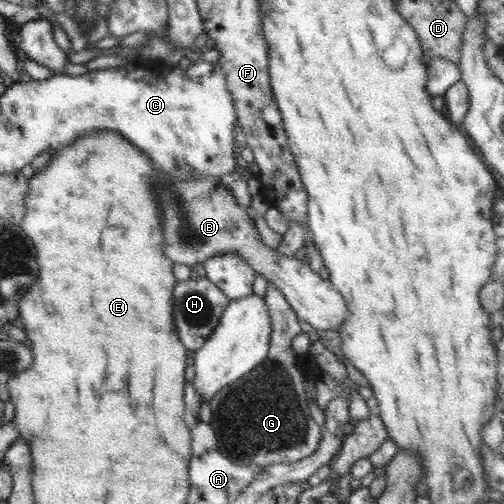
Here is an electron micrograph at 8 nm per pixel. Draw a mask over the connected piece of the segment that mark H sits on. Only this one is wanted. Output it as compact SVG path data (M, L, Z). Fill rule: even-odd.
M206 277L198 280L178 281L173 288L172 317L175 331L182 344L189 350L197 351L218 326L226 306L231 300Z

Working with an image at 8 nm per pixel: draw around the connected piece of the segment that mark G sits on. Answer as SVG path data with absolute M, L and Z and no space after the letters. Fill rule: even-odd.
M268 282L263 299L271 319L268 354L252 371L212 397L209 425L217 438L214 446L222 456L250 466L265 467L307 459L316 452L324 432L310 416L302 371L294 367L290 342L302 333L301 321L275 284Z

